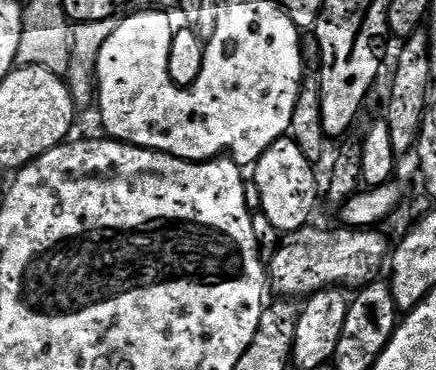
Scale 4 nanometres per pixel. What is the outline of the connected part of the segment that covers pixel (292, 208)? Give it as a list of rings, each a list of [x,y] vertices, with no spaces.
[[[291,136],[279,137],[269,149],[256,160],[254,179],[258,183],[261,196],[259,210],[264,212],[270,223],[281,234],[287,235],[294,230],[305,228],[316,209],[316,173],[313,162],[298,147]]]

